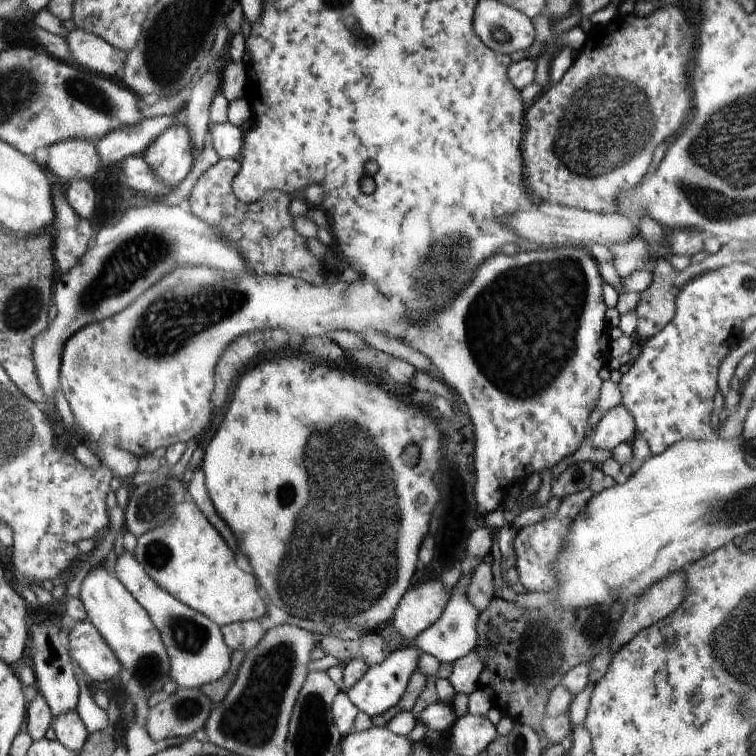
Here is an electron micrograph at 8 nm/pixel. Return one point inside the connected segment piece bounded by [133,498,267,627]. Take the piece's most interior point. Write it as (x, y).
(185, 556)

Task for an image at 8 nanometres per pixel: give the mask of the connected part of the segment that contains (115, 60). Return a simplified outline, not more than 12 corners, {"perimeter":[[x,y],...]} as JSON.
{"perimeter":[[82,29],[65,39],[76,65],[109,79],[127,52]]}

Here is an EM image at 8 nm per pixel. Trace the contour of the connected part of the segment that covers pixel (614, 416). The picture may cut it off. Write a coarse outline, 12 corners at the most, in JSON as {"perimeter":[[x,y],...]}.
{"perimeter":[[622,403],[605,413],[589,434],[594,448],[612,450],[638,435]]}

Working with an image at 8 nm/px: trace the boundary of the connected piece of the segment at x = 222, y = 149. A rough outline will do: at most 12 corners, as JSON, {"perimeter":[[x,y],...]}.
{"perimeter":[[229,121],[209,128],[220,159],[239,159],[244,130]]}

